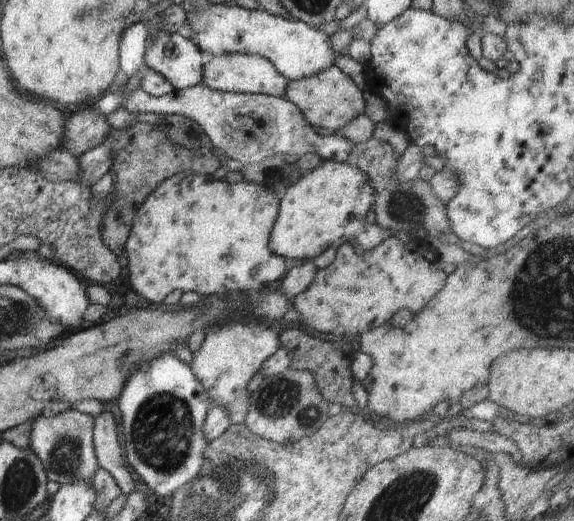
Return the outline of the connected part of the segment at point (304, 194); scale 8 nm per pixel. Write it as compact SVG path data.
M337 159L324 161L322 166L315 167L287 185L280 196L280 209L270 234L269 248L271 252L282 256L292 263L312 261L323 254L335 240L343 238L345 225L349 220L357 218L365 222L369 206L374 203L374 187L370 178L359 168Z

